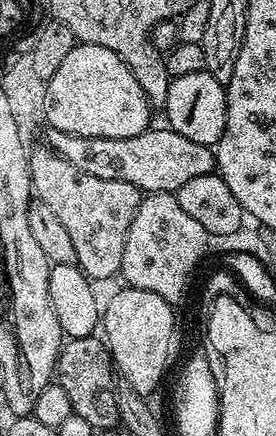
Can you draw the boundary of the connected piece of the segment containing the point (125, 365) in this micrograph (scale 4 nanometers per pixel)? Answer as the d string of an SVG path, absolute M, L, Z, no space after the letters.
M122 287L119 293L110 297L110 302L105 302L104 312L100 317L100 329L104 334L106 346L110 348L110 358L114 360L117 376L125 384L132 387L132 391L143 395L151 395L162 385L166 372L179 364L178 352L182 349L182 337L178 334L178 317L175 306L170 305L160 295L143 289Z

